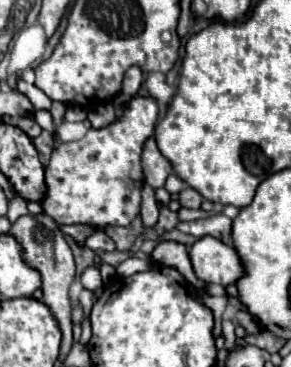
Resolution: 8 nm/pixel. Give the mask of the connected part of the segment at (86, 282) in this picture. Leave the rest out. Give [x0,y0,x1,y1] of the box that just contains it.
[82,268,102,290]

